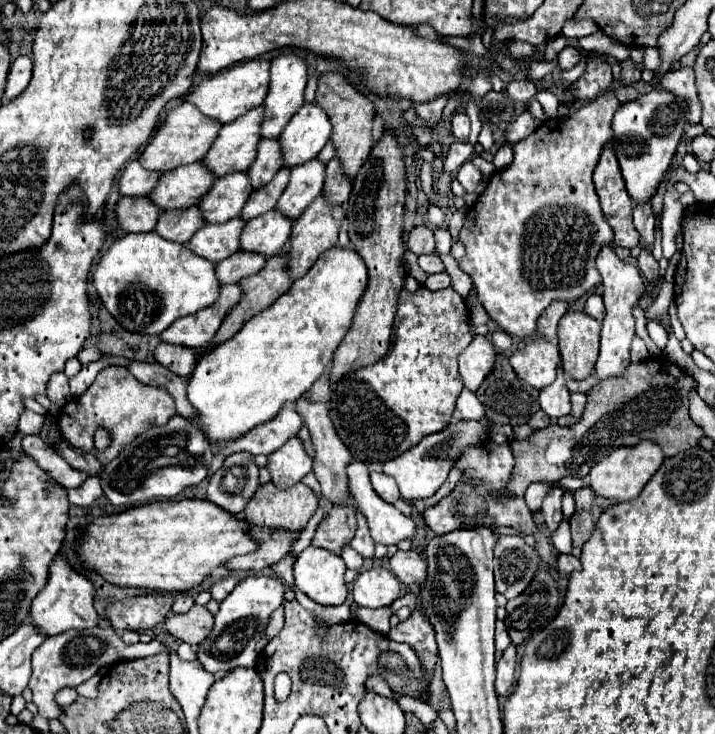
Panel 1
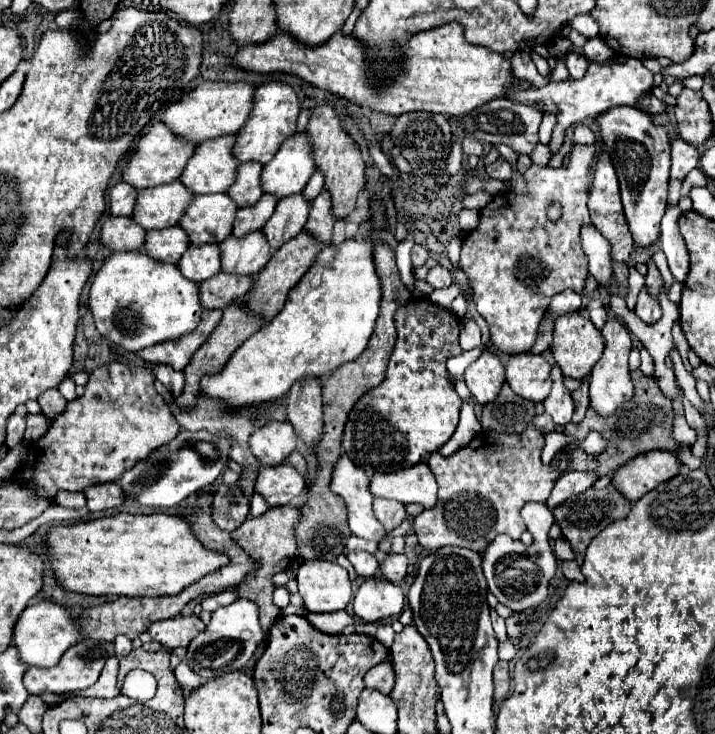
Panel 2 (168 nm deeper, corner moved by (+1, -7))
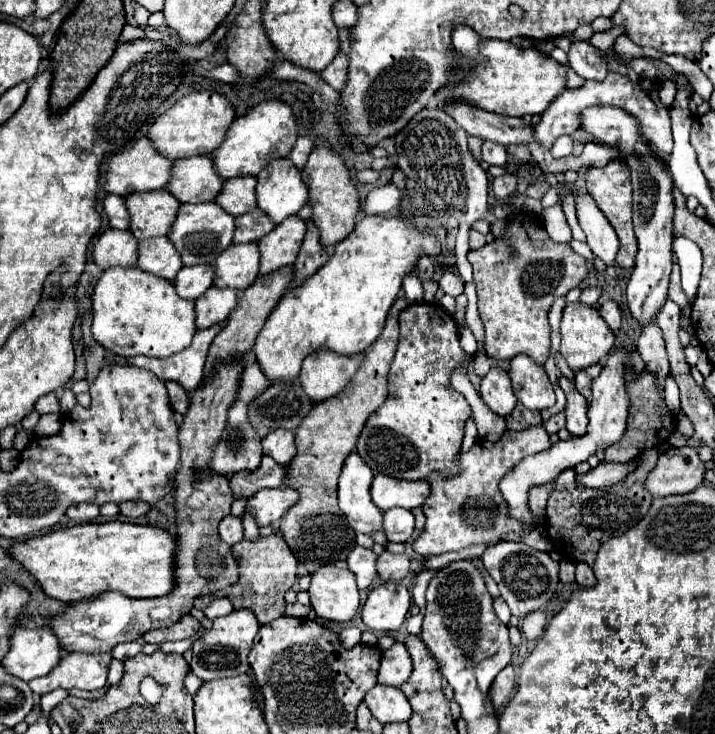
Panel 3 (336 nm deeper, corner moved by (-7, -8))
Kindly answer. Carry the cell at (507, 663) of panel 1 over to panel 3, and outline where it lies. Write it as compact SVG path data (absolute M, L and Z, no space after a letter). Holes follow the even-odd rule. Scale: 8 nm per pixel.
M507 666L497 674L497 678L493 680L489 688L489 698L491 698L495 712L499 712L503 704L509 700L513 686L515 686L515 672L513 672L513 666Z

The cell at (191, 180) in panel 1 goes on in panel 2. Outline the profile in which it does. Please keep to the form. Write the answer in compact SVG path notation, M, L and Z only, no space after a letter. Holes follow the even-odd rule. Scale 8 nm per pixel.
M181 181L141 189L135 203L133 219L147 231L173 227L181 221L191 199L193 193L189 193L189 189L181 185Z

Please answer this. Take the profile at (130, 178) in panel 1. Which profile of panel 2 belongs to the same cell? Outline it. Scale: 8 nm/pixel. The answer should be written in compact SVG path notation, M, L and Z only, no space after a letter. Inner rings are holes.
M121 181L109 191L109 211L111 215L129 217L133 213L139 189L133 189L129 183Z

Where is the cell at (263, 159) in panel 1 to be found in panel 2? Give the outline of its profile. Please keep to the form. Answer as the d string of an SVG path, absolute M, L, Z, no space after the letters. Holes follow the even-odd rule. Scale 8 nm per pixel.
M247 161L239 165L237 181L227 189L227 193L237 203L237 207L249 207L257 203L257 199L263 195L261 169L263 165L257 165L255 161Z

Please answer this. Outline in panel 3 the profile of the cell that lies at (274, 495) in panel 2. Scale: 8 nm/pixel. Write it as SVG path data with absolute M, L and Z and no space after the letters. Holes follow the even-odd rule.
M265 488L247 500L245 512L251 512L257 526L275 526L281 516L299 500L293 488Z

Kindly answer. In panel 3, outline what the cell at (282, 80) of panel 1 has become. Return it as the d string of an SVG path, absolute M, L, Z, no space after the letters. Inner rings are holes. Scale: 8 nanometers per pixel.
M269 100L255 106L249 114L235 118L225 134L225 142L217 150L211 152L211 160L215 172L223 178L237 178L237 176L257 176L271 160L285 158L297 140L297 124L293 118L293 110L279 102Z

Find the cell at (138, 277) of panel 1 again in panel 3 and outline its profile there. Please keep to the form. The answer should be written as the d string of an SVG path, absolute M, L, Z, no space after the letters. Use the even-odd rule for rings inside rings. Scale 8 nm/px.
M109 268L99 278L93 296L93 338L107 350L131 358L131 356L151 356L169 358L191 344L195 334L195 308L193 302L179 298L175 286L169 280L157 278L133 268Z

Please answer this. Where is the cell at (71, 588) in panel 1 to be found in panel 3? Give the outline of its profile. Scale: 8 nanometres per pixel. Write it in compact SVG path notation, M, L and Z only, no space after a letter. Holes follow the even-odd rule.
M47 626L15 630L11 634L11 650L3 658L1 666L5 666L7 674L29 682L49 674L57 666L61 654L63 650L59 648L59 640Z

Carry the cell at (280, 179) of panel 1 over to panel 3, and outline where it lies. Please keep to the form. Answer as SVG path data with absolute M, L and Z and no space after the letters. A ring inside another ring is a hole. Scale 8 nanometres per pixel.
M249 210L243 216L235 218L235 236L233 244L247 244L263 238L275 228L275 224L261 212L261 210Z

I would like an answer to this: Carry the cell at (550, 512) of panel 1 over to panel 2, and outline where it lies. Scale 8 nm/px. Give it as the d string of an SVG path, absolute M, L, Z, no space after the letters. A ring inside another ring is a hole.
M565 473L557 479L549 499L547 499L547 507L553 511L557 509L557 505L561 505L561 501L567 501L569 497L575 497L577 493L583 493L585 489L591 487L591 483L597 479L595 473Z

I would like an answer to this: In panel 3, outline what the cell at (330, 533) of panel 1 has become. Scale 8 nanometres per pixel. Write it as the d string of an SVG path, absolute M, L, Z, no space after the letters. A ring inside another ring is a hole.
M405 298L395 300L387 316L385 330L375 340L375 344L365 352L365 360L357 374L353 376L353 380L337 396L319 402L295 430L297 458L289 462L287 486L299 492L299 502L295 502L281 518L279 532L283 534L291 552L297 556L301 564L309 568L309 572L315 572L325 564L345 560L349 552L355 548L355 530L349 526L345 514L341 514L337 506L337 480L347 454L355 450L357 438L369 414L375 412L375 408L379 408L385 402L387 372L399 342L399 314L407 306L409 302Z

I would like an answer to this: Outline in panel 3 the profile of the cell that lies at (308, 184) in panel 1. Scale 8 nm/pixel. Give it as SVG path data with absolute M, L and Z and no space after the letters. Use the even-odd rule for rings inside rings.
M297 216L275 226L267 236L263 236L257 246L261 252L259 276L267 276L283 266L291 266L299 254L301 242L305 238L305 222Z

